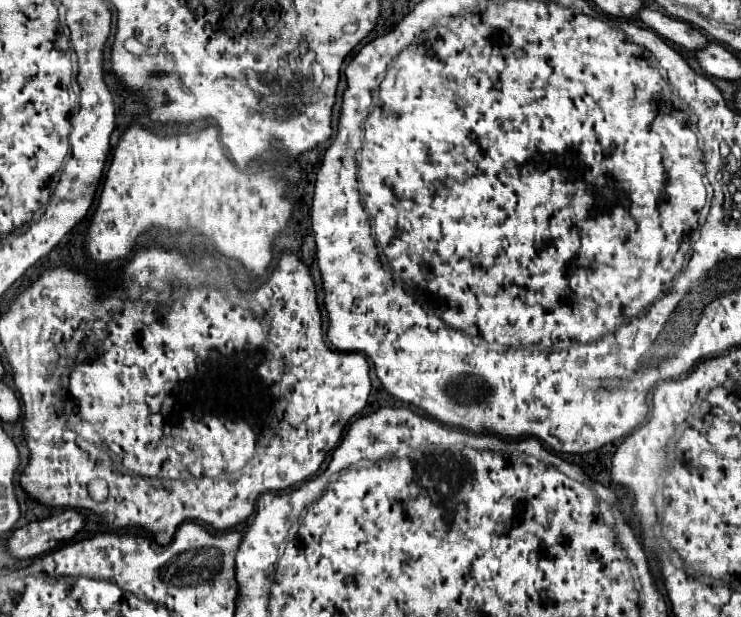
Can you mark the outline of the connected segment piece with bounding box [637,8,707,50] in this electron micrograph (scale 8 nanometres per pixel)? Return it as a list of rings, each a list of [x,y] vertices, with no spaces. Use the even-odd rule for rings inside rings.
[[[641,10],[637,16],[645,26],[653,28],[657,34],[661,34],[663,38],[687,48],[687,50],[701,50],[703,46],[707,46],[707,38],[697,32],[697,28],[693,28],[691,24],[677,20],[677,18],[669,18],[667,14],[655,12],[655,10]]]

